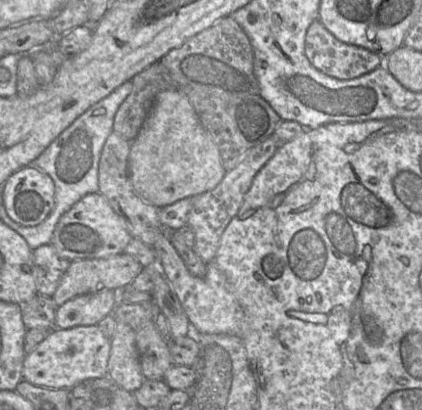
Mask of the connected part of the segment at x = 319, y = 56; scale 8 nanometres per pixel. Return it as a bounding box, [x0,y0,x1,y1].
[305,19,385,80]

